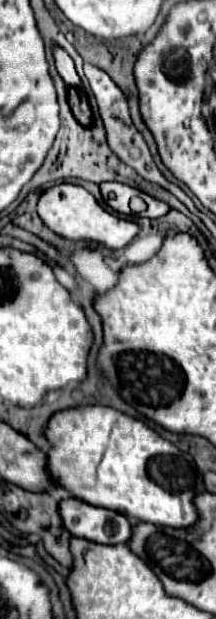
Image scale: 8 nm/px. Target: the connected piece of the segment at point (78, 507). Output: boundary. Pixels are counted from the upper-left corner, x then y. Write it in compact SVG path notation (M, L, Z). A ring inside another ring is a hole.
M77 497L63 499L59 511L63 511L63 525L73 537L83 537L103 545L129 543L133 537L129 519L117 511L89 505Z

